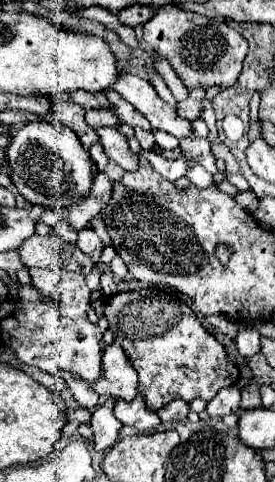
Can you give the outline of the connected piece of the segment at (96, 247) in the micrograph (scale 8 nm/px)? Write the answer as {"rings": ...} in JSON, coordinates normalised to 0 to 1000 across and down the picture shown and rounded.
{"rings":[[[302,473],[287,477],[280,485],[280,510],[338,539],[338,544],[360,544],[360,531],[382,515],[382,506],[360,498],[360,490],[331,477],[331,473]]]}

